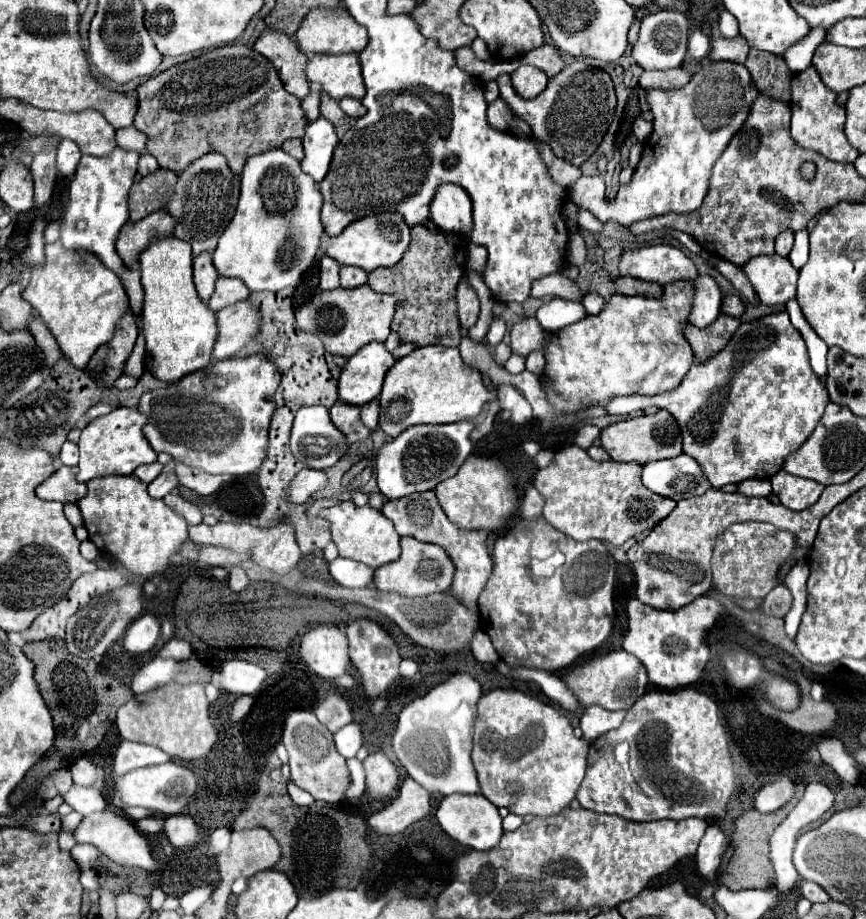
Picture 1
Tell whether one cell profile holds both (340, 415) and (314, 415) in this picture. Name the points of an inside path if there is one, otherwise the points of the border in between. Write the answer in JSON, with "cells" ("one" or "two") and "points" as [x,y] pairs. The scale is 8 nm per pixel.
{"cells":"two","points":[[329,409],[331,422],[333,422],[337,430],[340,430],[340,433],[344,434],[344,437],[347,439],[347,442],[351,444]]}

